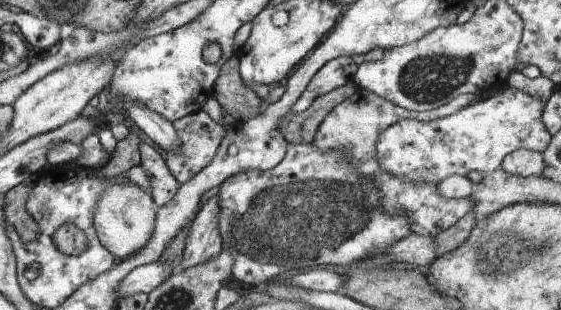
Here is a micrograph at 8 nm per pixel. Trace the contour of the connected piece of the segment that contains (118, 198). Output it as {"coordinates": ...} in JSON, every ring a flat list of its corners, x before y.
{"coordinates":[[114,184,104,195,95,213,95,228,100,243,114,254,117,260,128,259,142,251,155,232,158,208,155,200,138,185]]}

